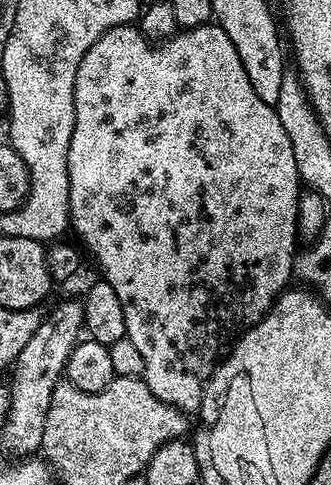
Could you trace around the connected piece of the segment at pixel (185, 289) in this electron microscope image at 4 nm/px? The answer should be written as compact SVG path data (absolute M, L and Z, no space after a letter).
M213 21L204 23L202 27L184 30L160 45L150 45L136 26L112 27L103 33L103 37L99 37L99 41L95 41L95 45L91 45L91 49L87 49L87 53L83 53L83 61L79 61L79 73L75 73L73 100L75 129L67 149L69 221L72 230L81 234L80 242L87 251L89 246L90 253L105 270L104 282L115 289L123 305L123 318L127 320L125 338L139 348L139 353L143 353L143 378L151 393L180 411L200 412L201 393L227 344L240 336L242 331L255 326L272 306L273 300L286 288L289 274L292 276L295 271L295 252L298 250L297 202L301 199L303 184L295 161L295 149L291 149L291 137L287 137L287 129L283 129L283 121L279 121L276 106L266 103L255 93L231 38Z

